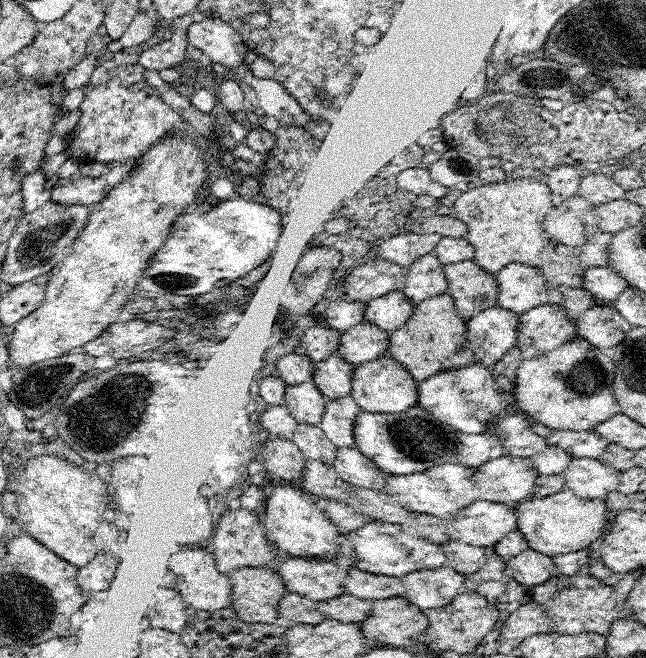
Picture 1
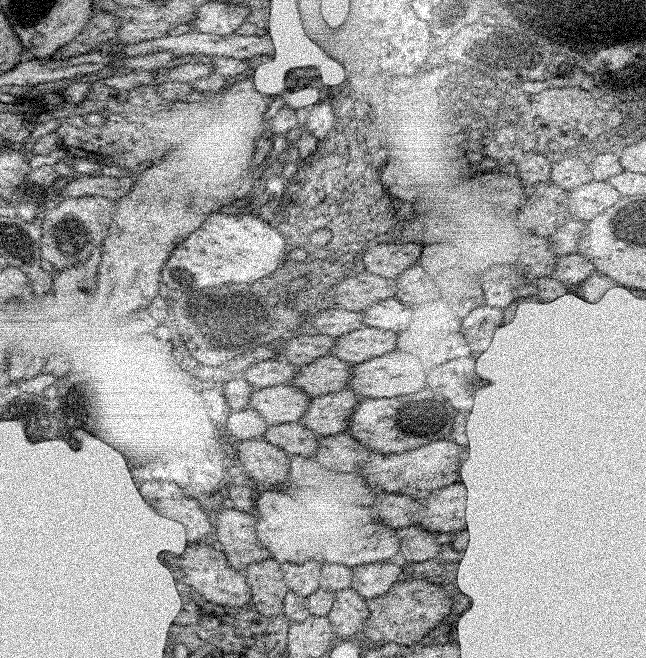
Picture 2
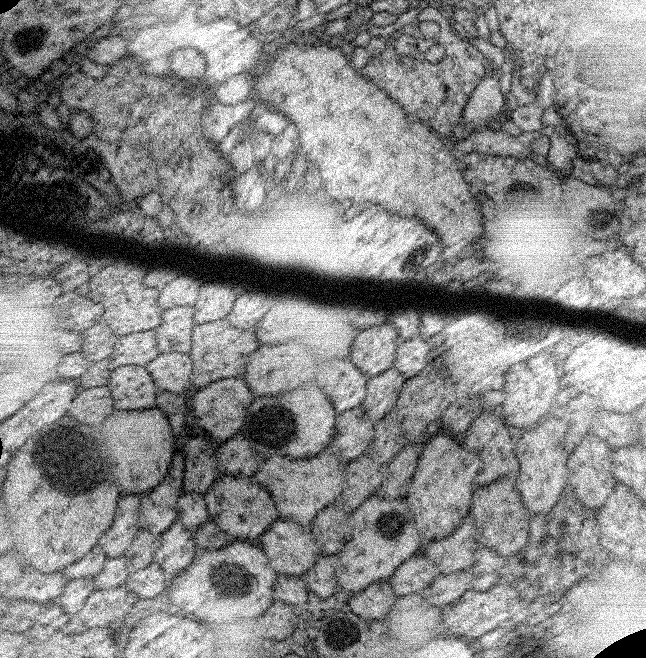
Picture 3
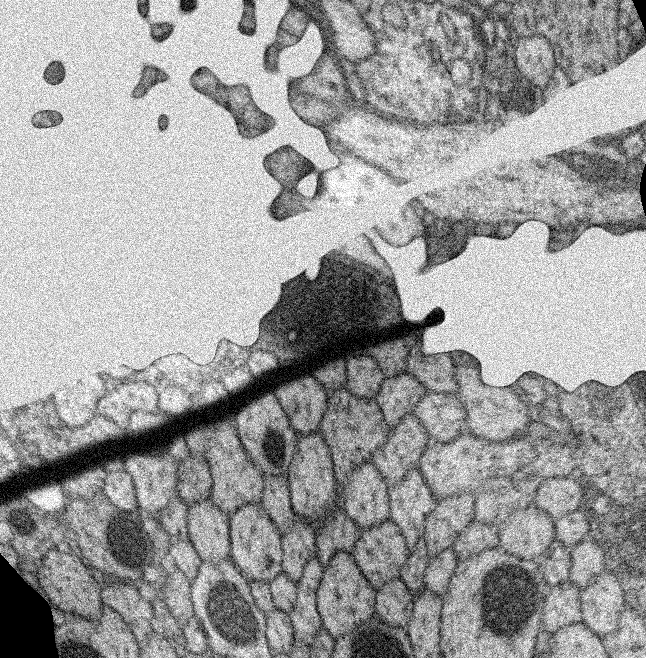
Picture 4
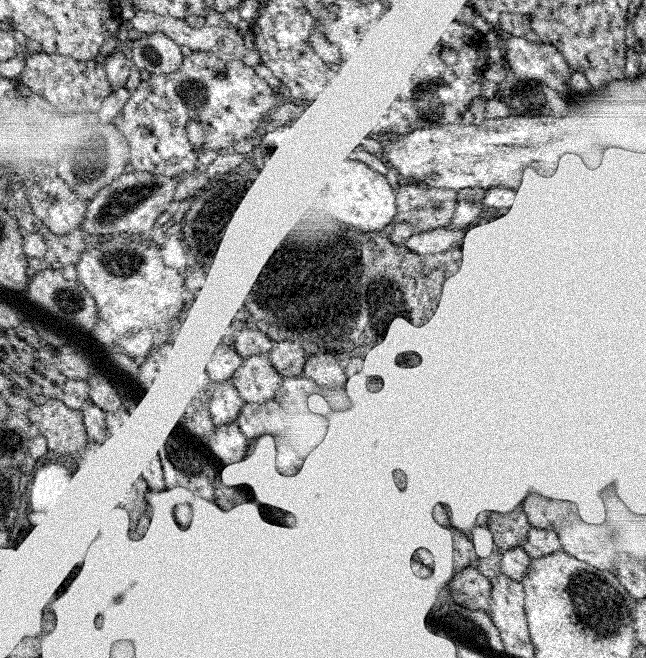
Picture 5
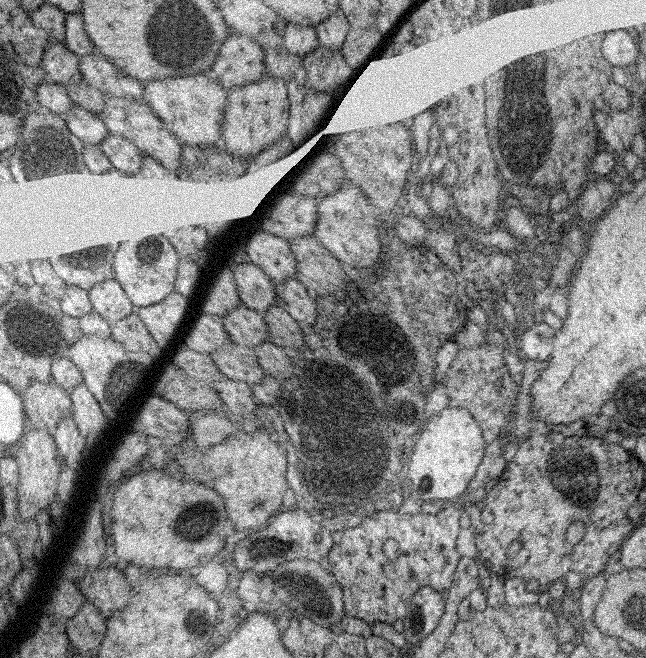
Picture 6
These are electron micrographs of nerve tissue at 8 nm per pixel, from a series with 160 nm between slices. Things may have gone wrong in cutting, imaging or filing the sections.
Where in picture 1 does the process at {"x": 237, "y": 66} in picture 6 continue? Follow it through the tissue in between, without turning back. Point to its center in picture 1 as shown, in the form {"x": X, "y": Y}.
{"x": 600, "y": 327}

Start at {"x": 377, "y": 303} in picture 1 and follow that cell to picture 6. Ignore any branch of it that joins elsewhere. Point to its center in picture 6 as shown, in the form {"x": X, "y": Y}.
{"x": 267, "y": 253}

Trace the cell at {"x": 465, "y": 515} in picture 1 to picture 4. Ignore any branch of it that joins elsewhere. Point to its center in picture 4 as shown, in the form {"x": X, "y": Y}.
{"x": 209, "y": 531}

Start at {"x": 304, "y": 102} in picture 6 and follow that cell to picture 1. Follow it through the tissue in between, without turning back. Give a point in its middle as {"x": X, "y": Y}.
{"x": 519, "y": 287}

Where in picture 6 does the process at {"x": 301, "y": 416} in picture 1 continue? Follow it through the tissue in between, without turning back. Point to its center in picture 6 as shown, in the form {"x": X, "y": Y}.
{"x": 239, "y": 363}

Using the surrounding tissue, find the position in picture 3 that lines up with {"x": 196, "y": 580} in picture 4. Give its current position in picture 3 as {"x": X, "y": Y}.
{"x": 275, "y": 596}

